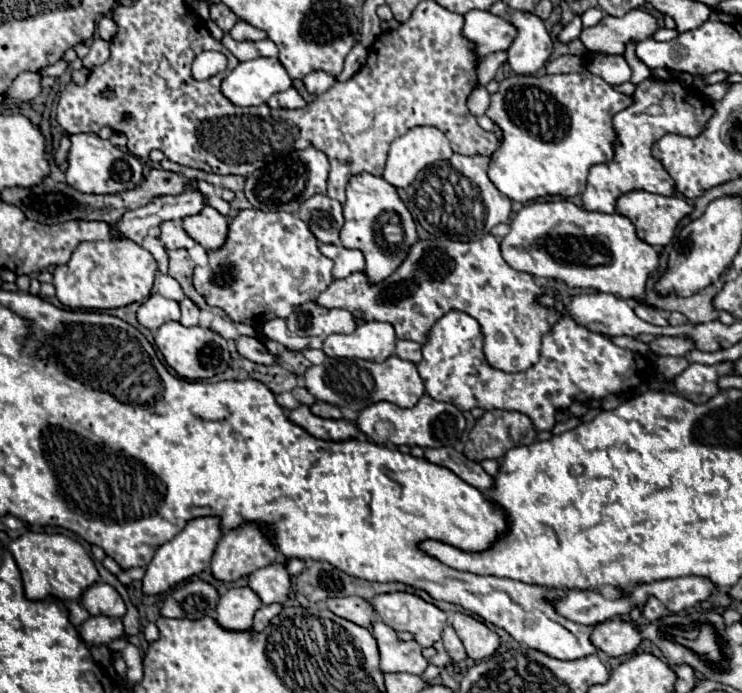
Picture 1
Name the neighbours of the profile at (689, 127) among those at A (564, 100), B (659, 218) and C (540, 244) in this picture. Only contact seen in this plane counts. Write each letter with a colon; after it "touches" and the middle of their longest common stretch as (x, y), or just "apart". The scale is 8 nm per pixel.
A: touches (616, 145)
B: touches (645, 191)
C: touches (598, 211)

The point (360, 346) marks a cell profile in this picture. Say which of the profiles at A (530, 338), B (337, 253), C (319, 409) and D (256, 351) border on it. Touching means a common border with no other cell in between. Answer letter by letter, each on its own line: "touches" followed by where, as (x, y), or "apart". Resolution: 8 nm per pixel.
A: touches (388, 322)
B: apart
C: apart
D: apart

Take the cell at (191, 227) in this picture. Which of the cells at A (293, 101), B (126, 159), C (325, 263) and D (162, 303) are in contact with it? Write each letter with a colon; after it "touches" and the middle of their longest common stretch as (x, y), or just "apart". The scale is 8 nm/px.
A: apart
B: apart
C: touches (223, 240)
D: apart

